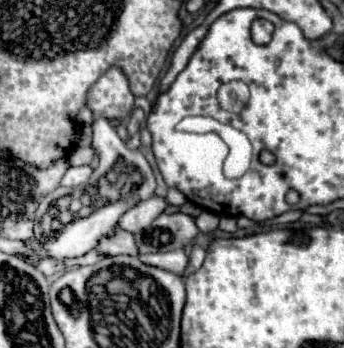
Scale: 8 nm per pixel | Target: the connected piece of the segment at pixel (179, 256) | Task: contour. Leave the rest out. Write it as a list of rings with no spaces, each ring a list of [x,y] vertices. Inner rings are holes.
[[[173,250],[173,252],[155,252],[155,254],[139,254],[139,260],[143,264],[173,272],[173,274],[183,274],[187,268],[187,256],[183,250]]]

